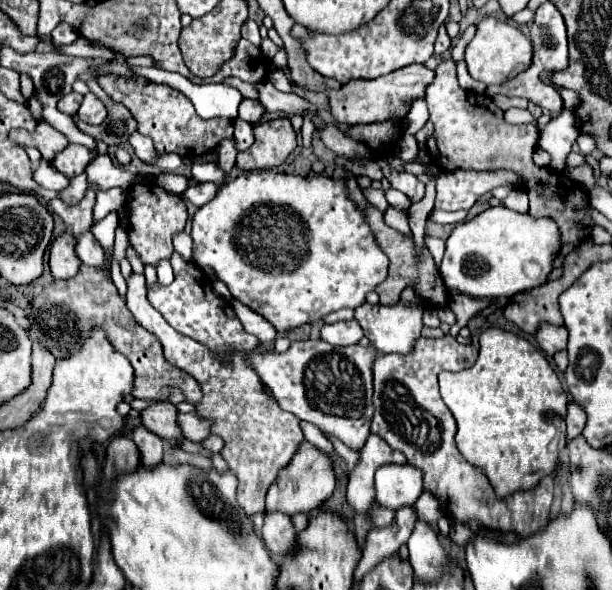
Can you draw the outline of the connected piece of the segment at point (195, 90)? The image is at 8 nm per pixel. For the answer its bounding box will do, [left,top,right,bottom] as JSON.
[113,51,244,119]

